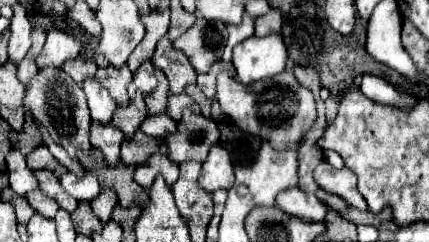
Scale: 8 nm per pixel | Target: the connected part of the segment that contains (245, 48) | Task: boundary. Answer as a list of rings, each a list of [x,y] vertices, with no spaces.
[[[270,34],[264,38],[252,36],[234,48],[234,68],[242,84],[256,82],[260,78],[270,78],[286,68],[286,46],[280,34]]]

